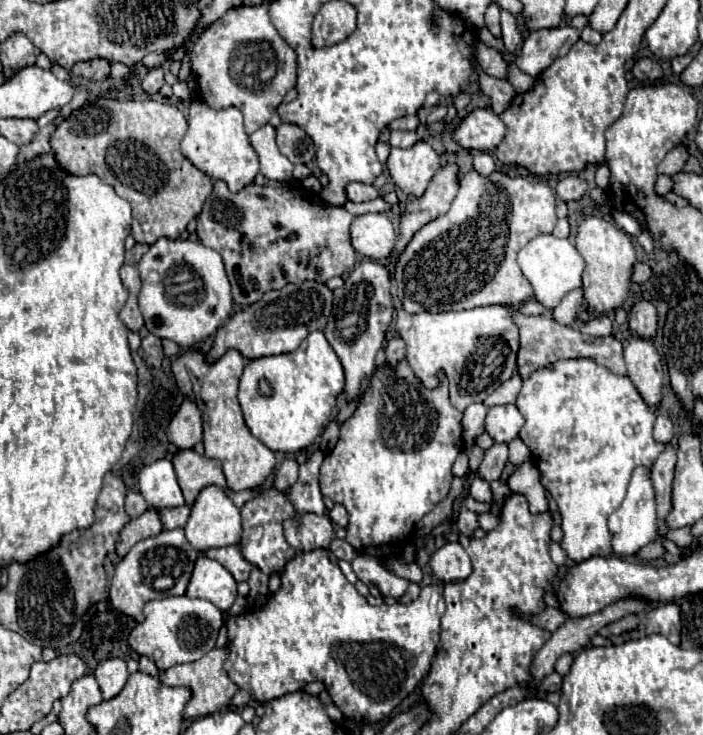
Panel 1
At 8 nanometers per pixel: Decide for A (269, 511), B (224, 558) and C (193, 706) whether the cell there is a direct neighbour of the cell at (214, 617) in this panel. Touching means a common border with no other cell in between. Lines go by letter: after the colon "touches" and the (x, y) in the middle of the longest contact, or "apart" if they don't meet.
A: apart
B: apart
C: touches (188, 662)

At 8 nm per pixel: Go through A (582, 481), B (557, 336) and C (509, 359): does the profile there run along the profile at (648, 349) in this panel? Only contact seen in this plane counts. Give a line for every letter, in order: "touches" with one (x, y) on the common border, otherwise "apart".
A: touches (640, 394)
B: touches (624, 361)
C: apart

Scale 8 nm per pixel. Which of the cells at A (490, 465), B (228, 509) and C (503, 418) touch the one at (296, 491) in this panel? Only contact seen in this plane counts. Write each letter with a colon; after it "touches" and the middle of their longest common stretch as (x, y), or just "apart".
A: apart
B: apart
C: apart

